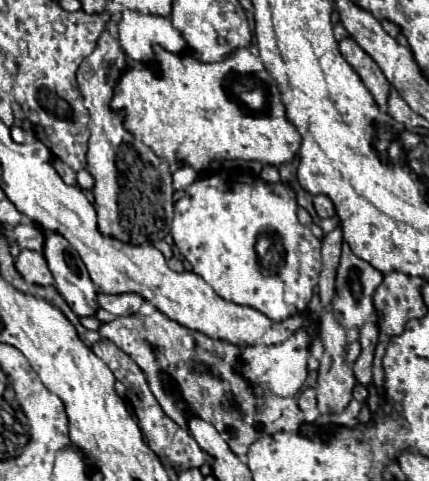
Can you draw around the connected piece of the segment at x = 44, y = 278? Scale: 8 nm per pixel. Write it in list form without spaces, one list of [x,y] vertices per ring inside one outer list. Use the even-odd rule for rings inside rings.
[[[21,250],[17,256],[17,270],[35,284],[53,284],[53,276],[47,268],[45,256],[43,252],[35,252],[35,250]]]

